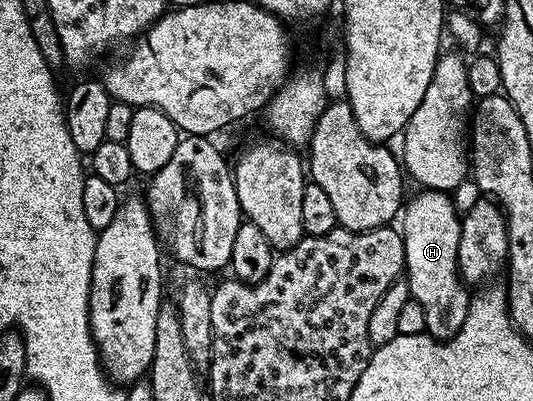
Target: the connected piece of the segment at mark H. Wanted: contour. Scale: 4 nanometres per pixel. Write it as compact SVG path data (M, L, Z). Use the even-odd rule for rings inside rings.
M420 190L416 197L407 201L406 207L402 212L402 235L404 238L404 272L408 282L408 290L411 299L422 306L426 313L426 332L436 340L448 340L458 330L462 330L462 322L466 322L468 313L468 301L470 292L462 283L459 264L458 246L461 213L458 211L455 199L447 192L434 192L431 190Z

